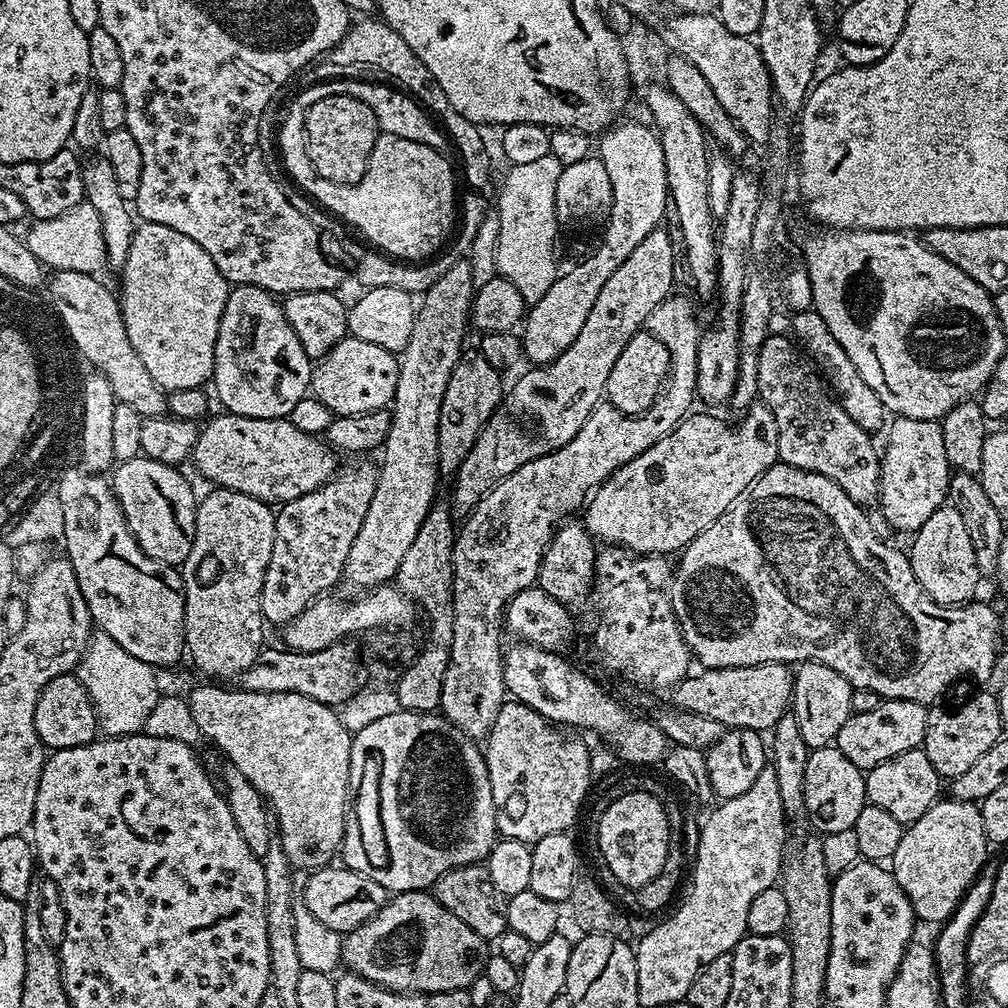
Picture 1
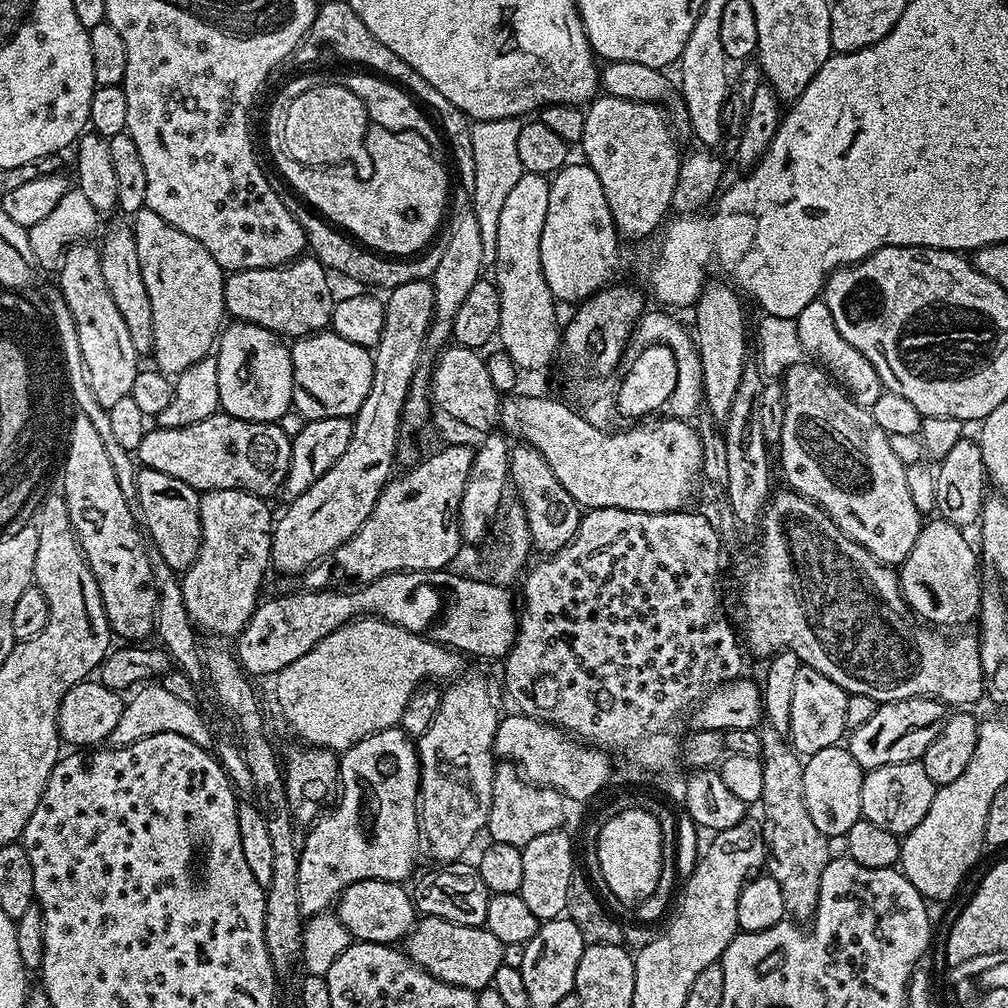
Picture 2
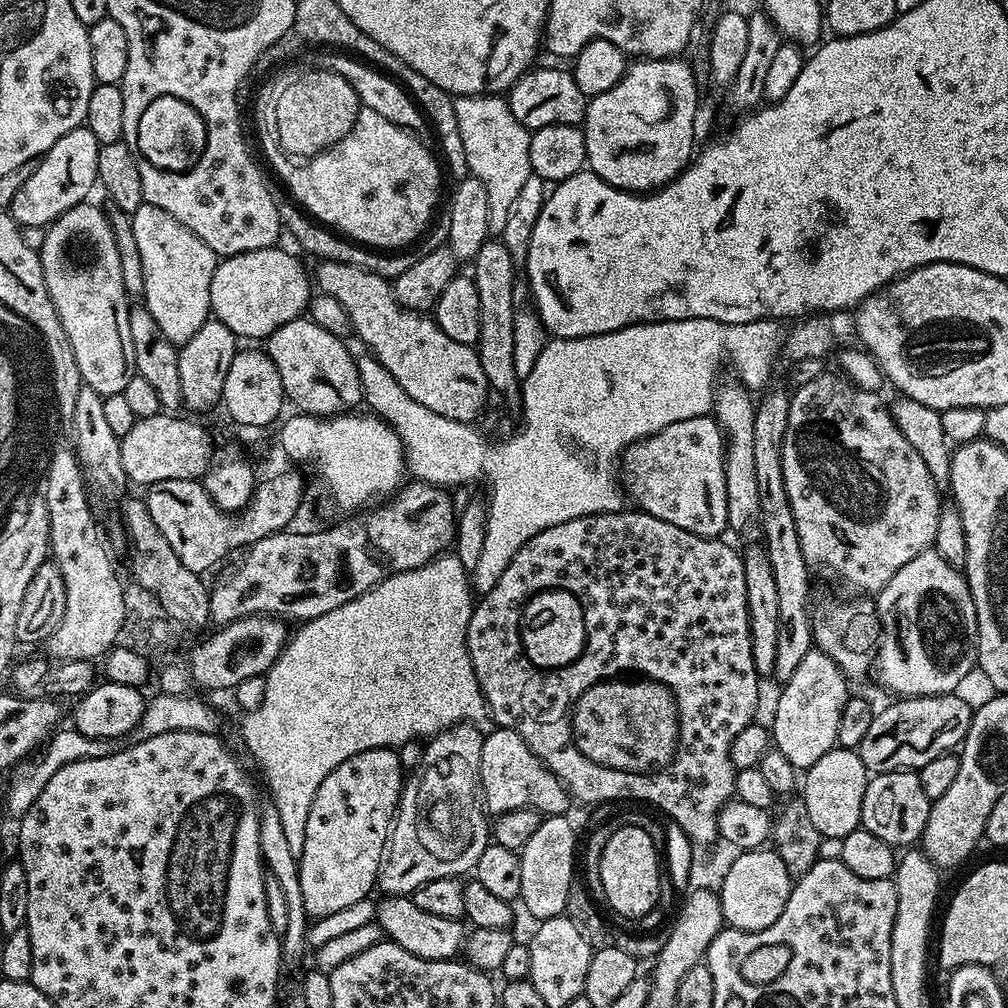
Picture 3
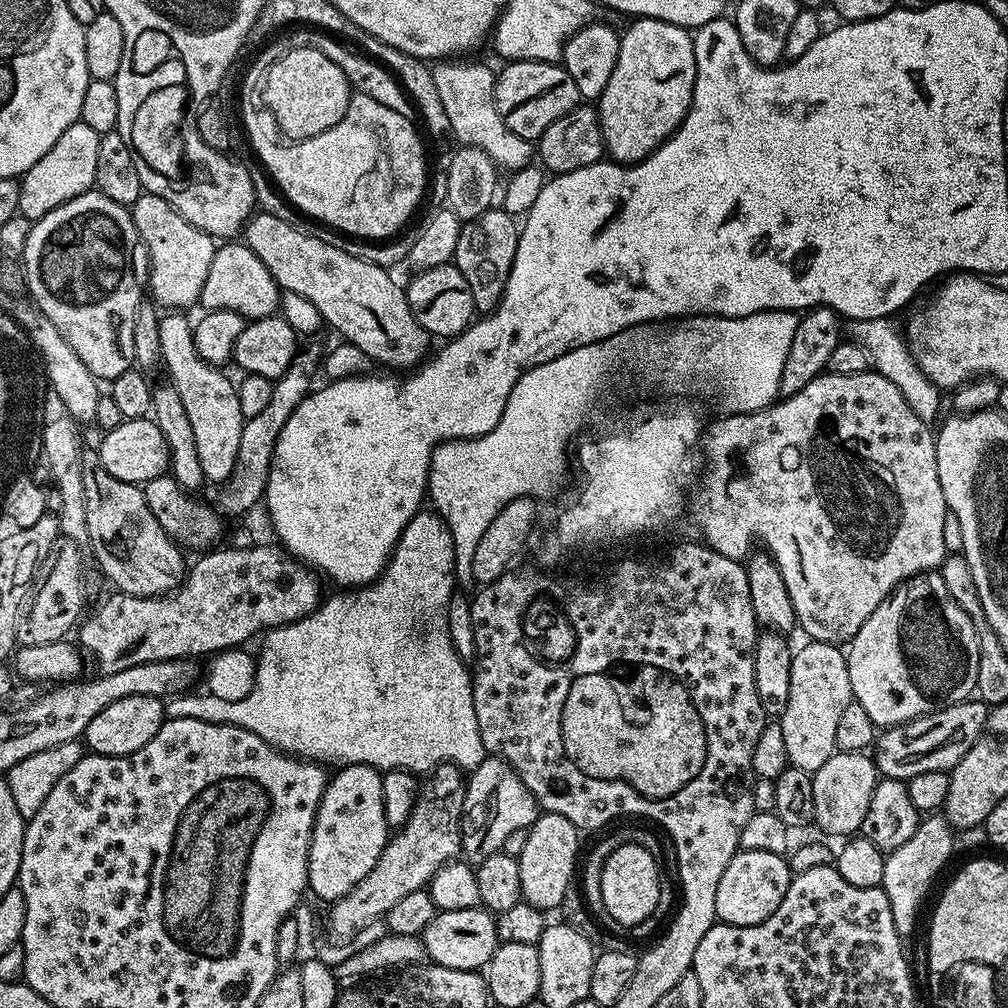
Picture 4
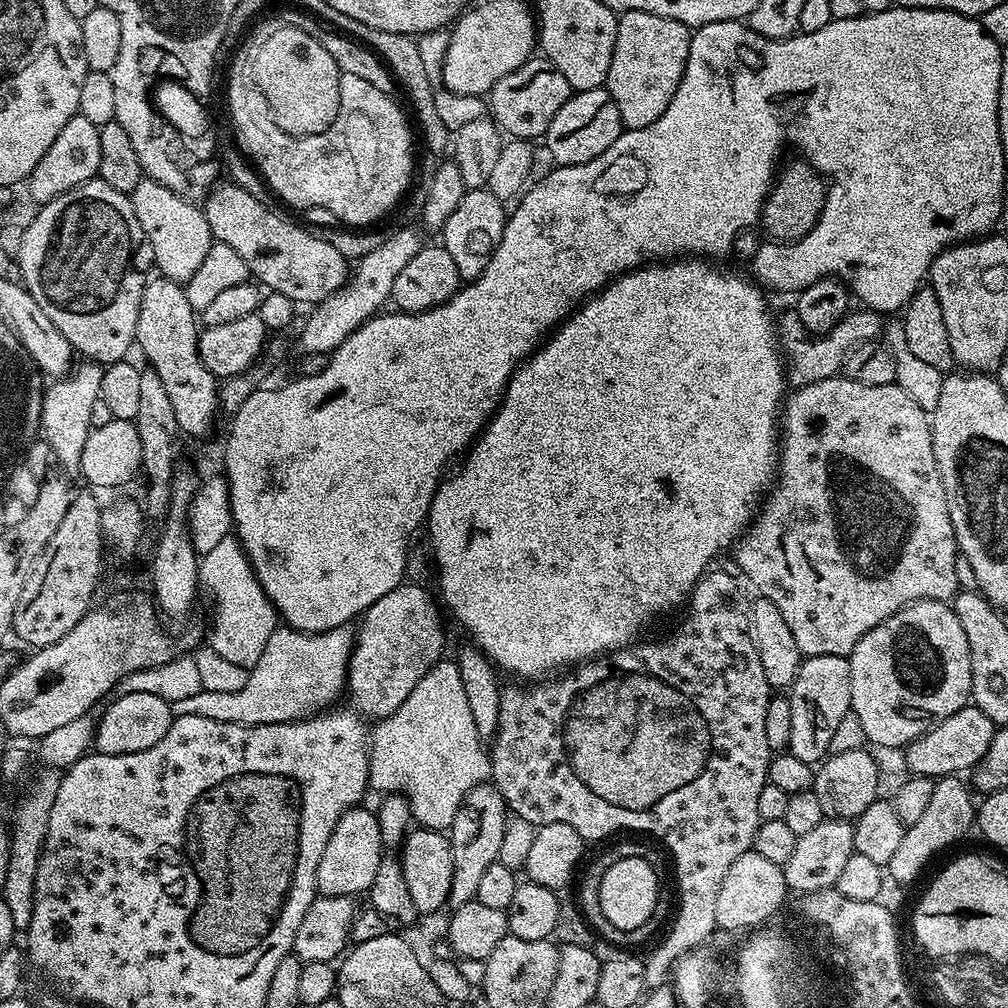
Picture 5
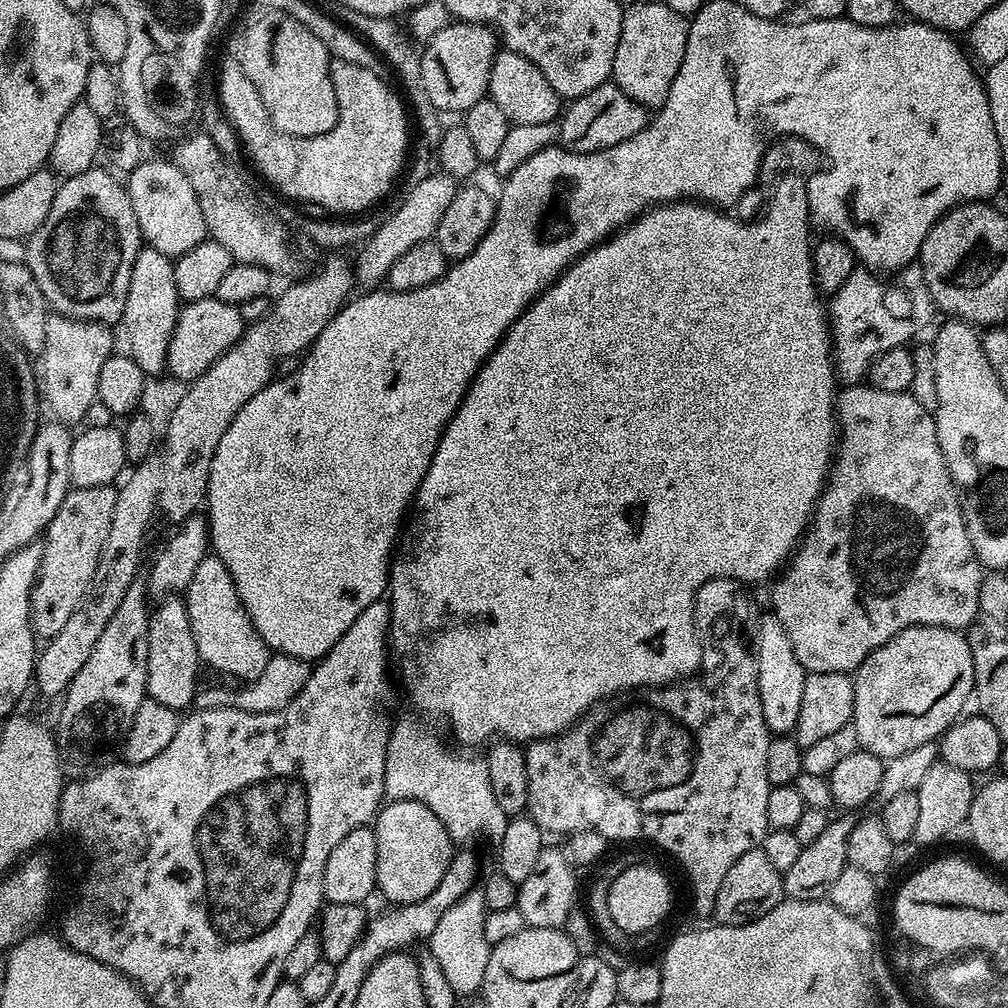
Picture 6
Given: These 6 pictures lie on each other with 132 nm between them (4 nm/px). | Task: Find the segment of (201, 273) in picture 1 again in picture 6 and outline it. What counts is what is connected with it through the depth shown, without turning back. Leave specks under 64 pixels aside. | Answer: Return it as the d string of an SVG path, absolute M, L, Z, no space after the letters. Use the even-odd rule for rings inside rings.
M144 159L133 172L127 173L126 189L143 243L158 250L158 254L175 258L209 239L208 227L202 218L202 206L198 206L194 186L190 186L190 178L186 178L186 174L182 174L182 170L178 170L171 159Z

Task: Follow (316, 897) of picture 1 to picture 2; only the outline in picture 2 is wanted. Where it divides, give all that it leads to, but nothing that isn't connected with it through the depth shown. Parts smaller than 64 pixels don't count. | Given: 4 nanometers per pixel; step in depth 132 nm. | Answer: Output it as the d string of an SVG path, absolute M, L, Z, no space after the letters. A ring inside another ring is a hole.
M395 880L354 882L340 893L334 905L335 914L357 941L395 945L412 931L418 919L417 910L412 905L412 893L404 887L403 883Z

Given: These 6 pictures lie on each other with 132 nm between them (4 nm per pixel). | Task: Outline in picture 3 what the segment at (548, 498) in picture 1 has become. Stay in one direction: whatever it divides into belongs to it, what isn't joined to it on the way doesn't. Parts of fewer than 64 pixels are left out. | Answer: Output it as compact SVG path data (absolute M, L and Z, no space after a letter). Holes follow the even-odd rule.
M472 722L455 724L424 744L420 764L402 785L400 806L390 829L386 855L376 876L376 888L382 890L384 896L408 896L418 890L418 886L434 882L434 878L463 877L463 872L471 873L478 858L482 858L482 850L490 843L490 820L478 803L484 736L476 727Z

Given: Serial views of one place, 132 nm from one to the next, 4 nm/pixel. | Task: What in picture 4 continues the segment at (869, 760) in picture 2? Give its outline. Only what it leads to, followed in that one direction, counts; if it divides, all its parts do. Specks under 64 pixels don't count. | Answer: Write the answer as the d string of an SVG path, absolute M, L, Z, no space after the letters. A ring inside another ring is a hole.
M969 698L961 704L951 704L916 720L883 729L874 744L877 773L889 780L906 782L914 778L914 774L926 774L926 770L948 772L966 754L966 750L974 746L989 711L989 705Z

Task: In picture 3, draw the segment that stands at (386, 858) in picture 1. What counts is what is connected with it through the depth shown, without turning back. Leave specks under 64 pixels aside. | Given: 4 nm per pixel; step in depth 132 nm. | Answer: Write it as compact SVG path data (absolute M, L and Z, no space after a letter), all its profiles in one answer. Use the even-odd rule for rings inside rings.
M395 748L362 750L362 754L346 758L346 762L326 774L322 786L318 786L314 794L310 814L306 818L306 846L302 846L302 854L298 857L302 902L309 917L336 916L339 912L362 903L367 898L368 891L376 888L376 876L386 855L386 845L396 810L400 806L400 794L405 779Z

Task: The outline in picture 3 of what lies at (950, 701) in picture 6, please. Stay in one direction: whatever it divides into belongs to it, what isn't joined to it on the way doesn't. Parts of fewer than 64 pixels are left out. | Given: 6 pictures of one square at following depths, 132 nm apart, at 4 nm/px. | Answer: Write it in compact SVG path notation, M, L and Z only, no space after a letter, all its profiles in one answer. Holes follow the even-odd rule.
M935 550L918 554L886 586L874 600L876 614L880 618L882 643L879 645L874 676L880 679L884 688L889 688L896 698L909 696L946 696L957 691L956 688L968 675L976 663L976 611L974 598L968 589L965 573L950 566Z

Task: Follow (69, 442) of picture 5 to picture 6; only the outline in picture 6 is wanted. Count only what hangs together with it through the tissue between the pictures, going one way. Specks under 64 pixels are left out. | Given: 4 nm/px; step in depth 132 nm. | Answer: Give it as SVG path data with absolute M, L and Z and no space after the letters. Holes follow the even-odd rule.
M50 314L44 320L44 347L38 359L44 365L38 368L38 380L42 385L42 396L52 407L52 412L57 421L77 422L83 421L87 410L96 399L98 390L98 374L102 374L102 362L106 362L114 355L112 348L113 329L107 324L98 324L95 320L75 320L69 316Z

